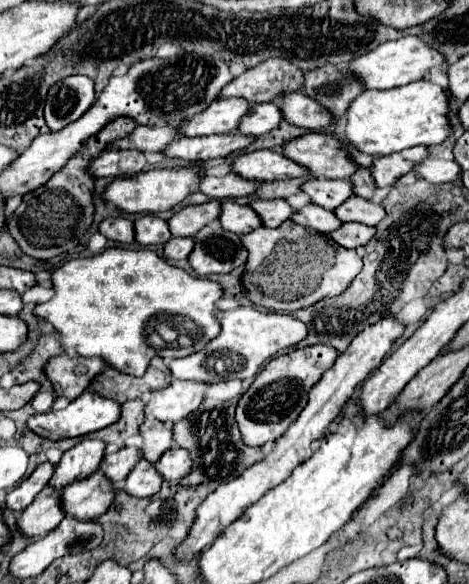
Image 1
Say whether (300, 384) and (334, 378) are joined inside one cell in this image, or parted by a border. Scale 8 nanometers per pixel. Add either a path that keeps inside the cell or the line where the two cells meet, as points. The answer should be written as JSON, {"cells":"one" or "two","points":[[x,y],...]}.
{"cells":"two","points":[[276,441],[286,432],[290,424],[298,418],[300,412],[306,407],[309,391],[317,385],[324,372],[327,372],[334,365],[339,353]]}

